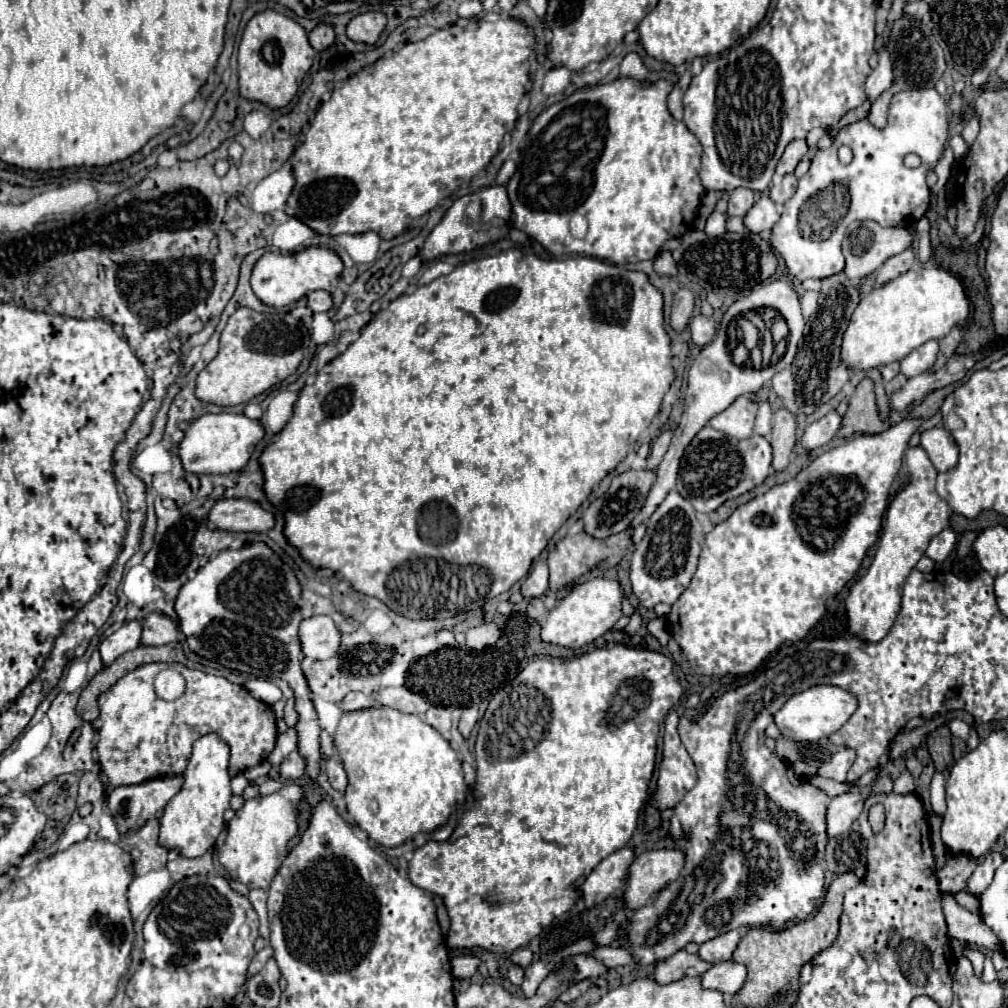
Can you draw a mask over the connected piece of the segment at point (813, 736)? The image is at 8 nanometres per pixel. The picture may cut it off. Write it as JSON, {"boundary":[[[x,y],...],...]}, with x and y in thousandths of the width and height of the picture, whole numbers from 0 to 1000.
{"boundary":[[[807,681],[799,687],[785,690],[777,702],[769,708],[769,718],[775,730],[789,736],[809,736],[813,732],[820,732],[828,724],[832,724],[842,710],[850,704],[850,694],[836,683],[830,681]]]}

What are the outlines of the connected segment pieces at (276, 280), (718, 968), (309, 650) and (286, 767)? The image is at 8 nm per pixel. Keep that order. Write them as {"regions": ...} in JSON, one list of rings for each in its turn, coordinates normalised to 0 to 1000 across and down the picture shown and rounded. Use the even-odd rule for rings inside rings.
{"regions":[[[[307,244],[299,250],[285,252],[285,254],[265,250],[251,264],[249,286],[261,302],[265,302],[265,304],[285,304],[285,302],[295,300],[297,296],[301,296],[309,288],[326,288],[328,278],[336,276],[338,268],[340,268],[338,256],[326,246]]],[[[727,952],[721,954],[709,954],[697,968],[695,978],[707,980],[717,986],[729,986],[741,970],[741,960],[737,956],[731,956]]],[[[309,611],[297,621],[301,649],[311,655],[324,655],[334,649],[338,629],[326,611]]],[[[291,744],[281,758],[277,760],[277,772],[279,774],[295,774],[303,768],[303,754],[297,750],[295,744]]]]}

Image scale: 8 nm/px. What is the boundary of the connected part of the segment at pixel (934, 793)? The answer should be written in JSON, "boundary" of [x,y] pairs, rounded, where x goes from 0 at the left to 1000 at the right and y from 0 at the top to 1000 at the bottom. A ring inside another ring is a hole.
{"boundary":[[[930,764],[926,768],[924,774],[924,800],[926,804],[936,810],[938,808],[938,774],[939,774],[939,766],[938,764]]]}

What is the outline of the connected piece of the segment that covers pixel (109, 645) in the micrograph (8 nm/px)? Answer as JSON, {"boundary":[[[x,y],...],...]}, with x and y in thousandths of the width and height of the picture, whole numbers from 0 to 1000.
{"boundary":[[[138,615],[124,617],[116,627],[112,627],[100,637],[98,647],[100,647],[102,661],[108,661],[116,651],[128,645],[134,645],[138,641],[138,633],[140,633],[140,617]]]}

